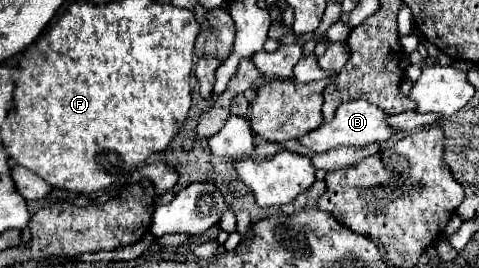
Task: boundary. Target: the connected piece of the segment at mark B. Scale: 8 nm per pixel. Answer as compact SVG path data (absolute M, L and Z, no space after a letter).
M367 100L345 102L337 108L337 114L331 122L321 124L311 134L305 134L303 138L299 138L299 142L313 152L325 152L325 150L331 150L331 148L337 148L337 146L359 146L359 148L363 148L363 146L369 146L373 142L385 142L397 132L395 128L391 128L387 124L387 118L389 116L379 106L369 104Z

